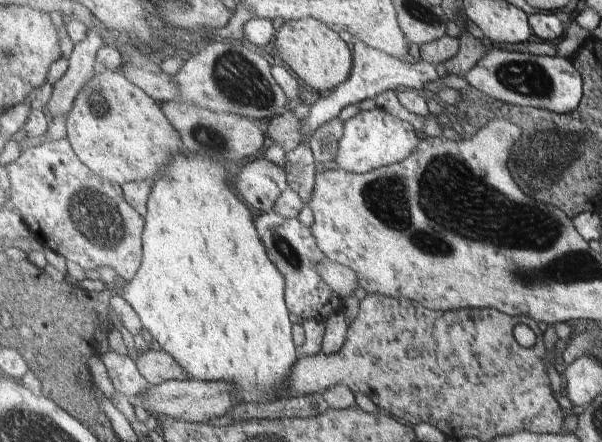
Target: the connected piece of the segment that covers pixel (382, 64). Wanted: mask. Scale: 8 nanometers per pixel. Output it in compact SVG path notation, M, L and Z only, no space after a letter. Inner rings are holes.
M355 39L352 42L353 48L353 66L350 77L341 83L327 97L320 98L316 101L310 111L308 117L303 119L302 135L303 141L313 136L313 133L327 121L338 117L342 113L344 107L364 101L364 99L374 98L376 95L384 93L389 89L400 89L400 87L424 89L428 81L438 79L436 66L429 64L426 60L420 59L415 64L408 64L400 61L399 58L391 56L385 51L378 48L370 47L361 39Z

